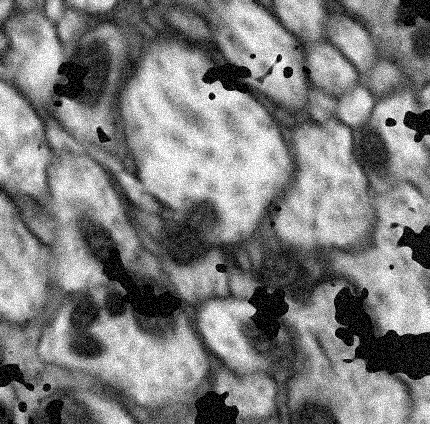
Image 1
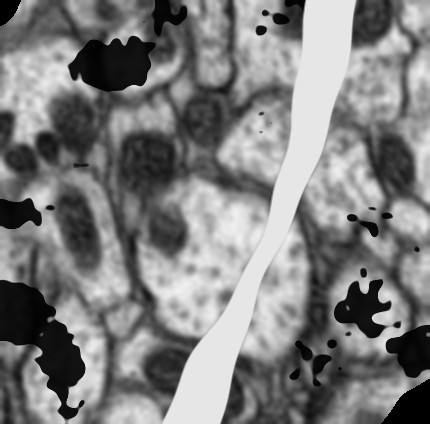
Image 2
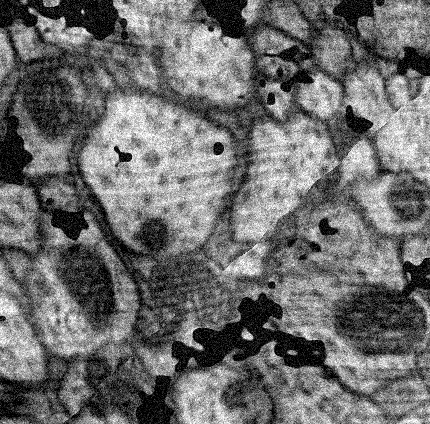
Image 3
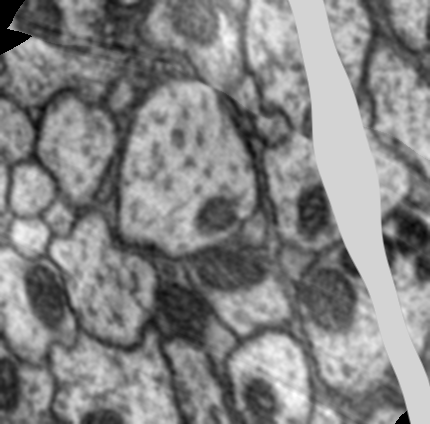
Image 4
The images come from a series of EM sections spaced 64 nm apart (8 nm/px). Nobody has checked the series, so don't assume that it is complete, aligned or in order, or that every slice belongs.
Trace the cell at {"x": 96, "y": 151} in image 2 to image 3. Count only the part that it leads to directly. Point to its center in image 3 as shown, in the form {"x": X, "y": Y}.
{"x": 146, "y": 322}

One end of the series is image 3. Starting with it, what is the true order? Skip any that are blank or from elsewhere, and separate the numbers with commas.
3, 2, 1, 4

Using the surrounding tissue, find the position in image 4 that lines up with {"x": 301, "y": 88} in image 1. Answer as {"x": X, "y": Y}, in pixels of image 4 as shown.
{"x": 68, "y": 182}

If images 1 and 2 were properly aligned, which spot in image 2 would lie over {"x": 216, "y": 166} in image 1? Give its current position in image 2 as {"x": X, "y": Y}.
{"x": 211, "y": 257}

